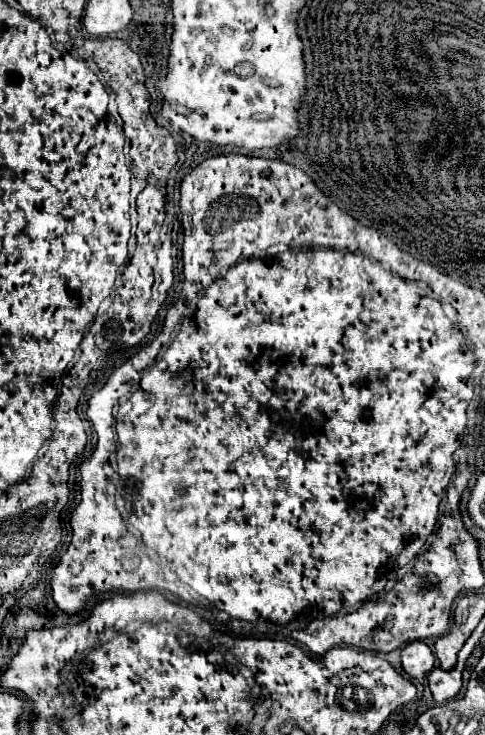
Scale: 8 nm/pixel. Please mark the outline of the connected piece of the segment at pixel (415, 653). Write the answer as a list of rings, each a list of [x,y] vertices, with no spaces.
[[[424,641],[406,645],[406,649],[402,649],[402,669],[412,679],[424,679],[434,669],[432,649]]]

